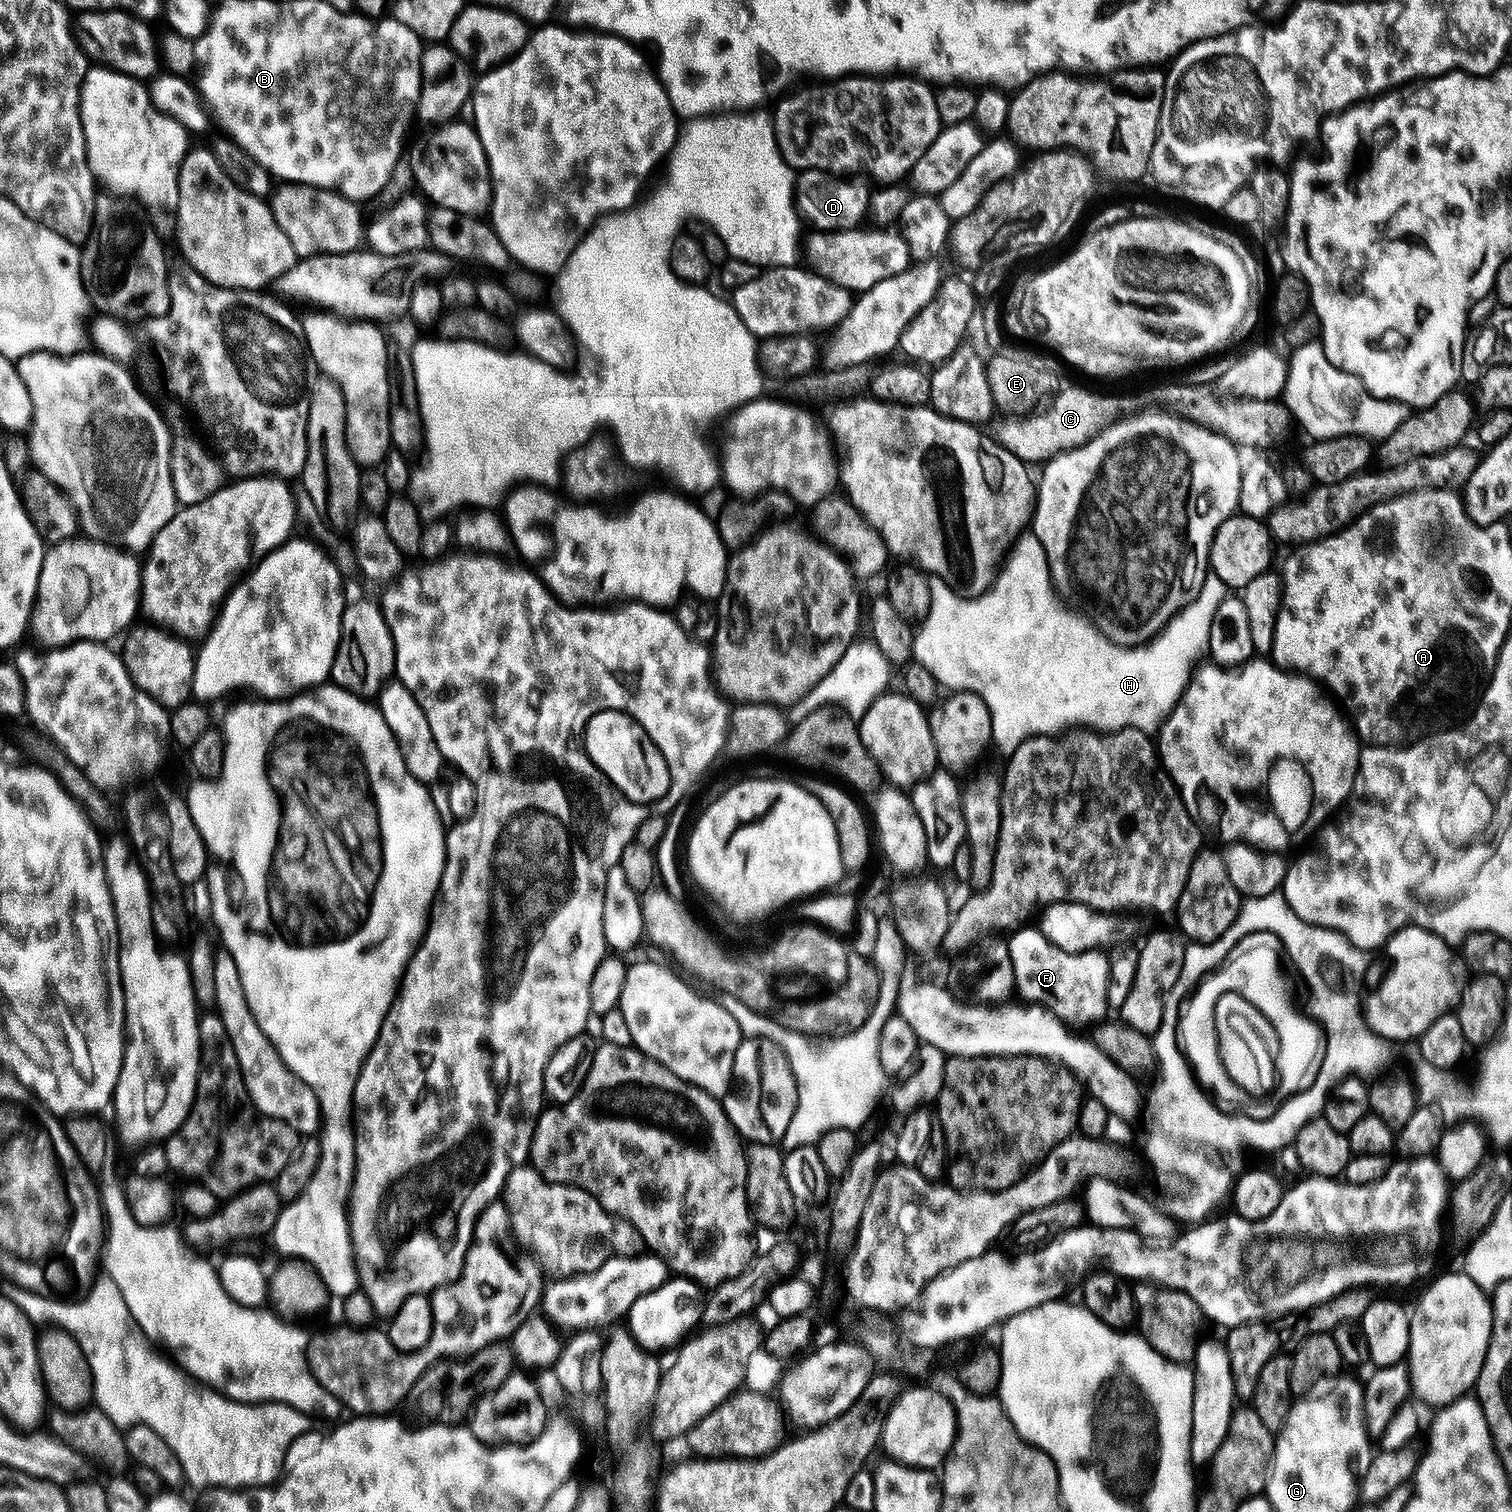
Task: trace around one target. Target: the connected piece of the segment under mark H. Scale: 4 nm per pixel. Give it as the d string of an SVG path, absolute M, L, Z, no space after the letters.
M1021 534L1016 537L1010 551L1002 561L1002 567L996 574L996 580L988 591L981 596L960 596L949 584L941 580L932 580L932 597L930 598L930 610L924 619L919 621L912 638L912 654L914 660L920 663L937 679L939 687L952 692L973 692L986 702L986 710L990 710L992 719L992 744L1001 752L1004 758L1011 756L1022 742L1026 742L1032 736L1055 736L1065 730L1080 729L1093 732L1117 732L1123 728L1137 728L1149 734L1155 733L1161 723L1172 712L1173 706L1180 700L1181 694L1192 678L1193 672L1187 668L1188 660L1182 660L1176 652L1170 654L1170 660L1166 662L1166 670L1160 670L1160 637L1156 636L1146 644L1138 644L1134 648L1127 648L1121 644L1110 642L1100 633L1099 628L1091 619L1084 616L1075 616L1064 609L1065 601L1058 595L1052 584L1052 575L1048 569L1046 550L1042 550L1042 542L1031 534Z

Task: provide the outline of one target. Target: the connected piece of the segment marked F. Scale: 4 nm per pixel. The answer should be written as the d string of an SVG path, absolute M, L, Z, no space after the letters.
M1020 926L1007 937L1009 961L1013 964L1015 991L1021 1001L1039 1004L1069 1026L1095 1026L1109 1015L1106 978L1110 978L1108 956L1100 950L1067 953L1052 945L1039 927Z

